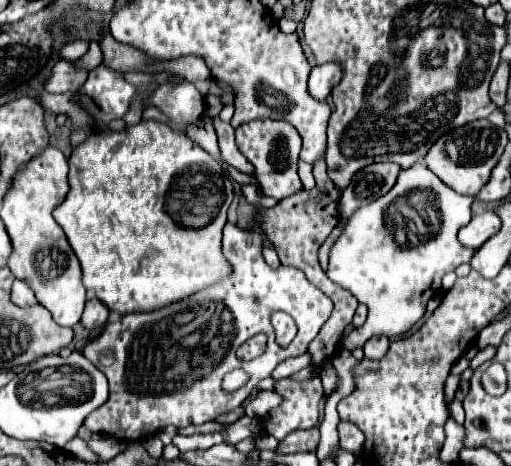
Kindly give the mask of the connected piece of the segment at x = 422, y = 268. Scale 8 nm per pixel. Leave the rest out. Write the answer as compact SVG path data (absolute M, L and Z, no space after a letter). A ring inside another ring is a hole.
M417 162L411 168L401 170L397 184L385 196L381 196L381 200L359 208L347 220L343 234L337 238L329 252L329 266L325 272L331 282L341 286L343 290L349 290L359 302L369 308L365 324L343 338L343 346L347 350L361 348L371 336L401 336L409 332L411 326L425 314L425 306L435 294L435 288L441 288L443 274L453 272L457 266L469 262L475 256L475 248L467 248L457 240L459 228L463 228L471 220L471 202L471 196L455 194L449 186L441 184L441 180L433 176L433 172L425 168L425 164ZM415 190L427 190L435 194L433 204L437 206L443 224L441 230L427 242L405 250L395 242L393 232L385 226L383 214L399 196Z

